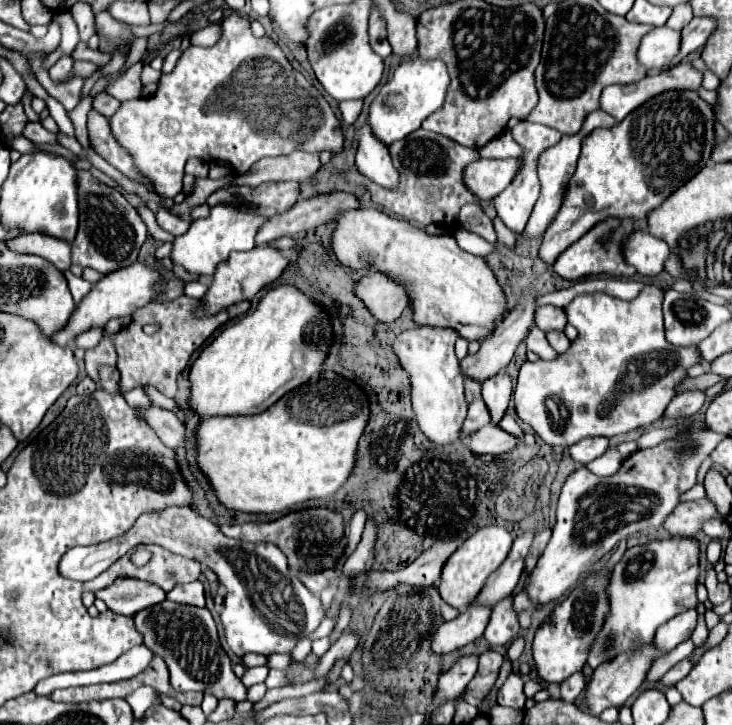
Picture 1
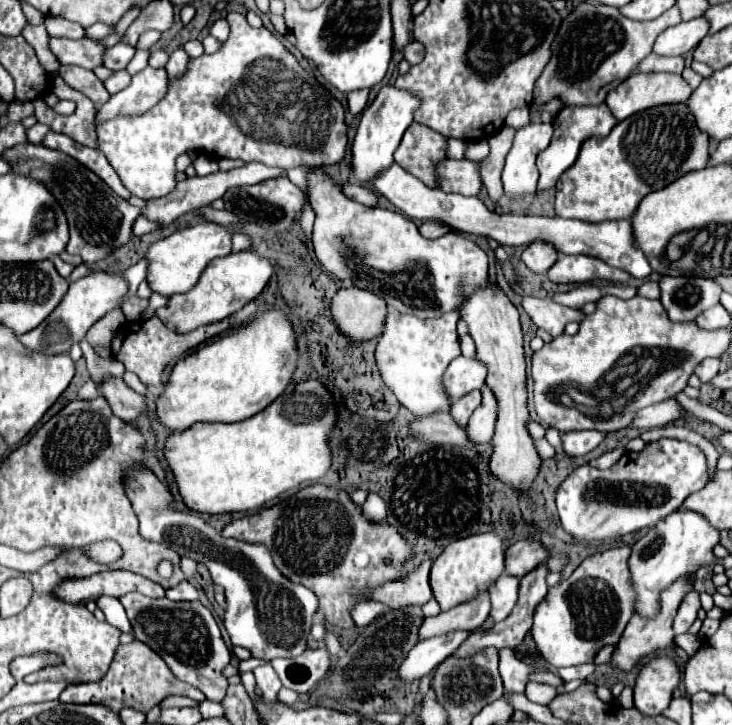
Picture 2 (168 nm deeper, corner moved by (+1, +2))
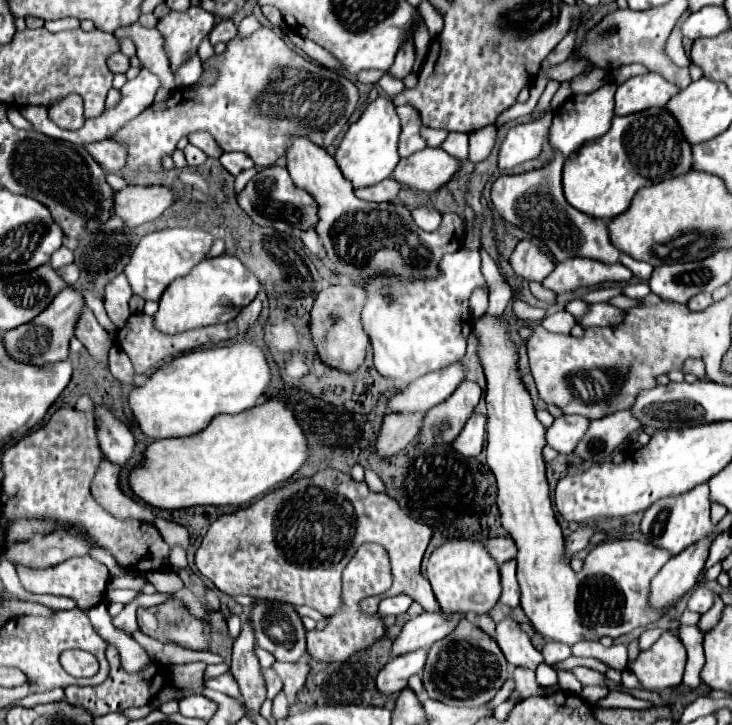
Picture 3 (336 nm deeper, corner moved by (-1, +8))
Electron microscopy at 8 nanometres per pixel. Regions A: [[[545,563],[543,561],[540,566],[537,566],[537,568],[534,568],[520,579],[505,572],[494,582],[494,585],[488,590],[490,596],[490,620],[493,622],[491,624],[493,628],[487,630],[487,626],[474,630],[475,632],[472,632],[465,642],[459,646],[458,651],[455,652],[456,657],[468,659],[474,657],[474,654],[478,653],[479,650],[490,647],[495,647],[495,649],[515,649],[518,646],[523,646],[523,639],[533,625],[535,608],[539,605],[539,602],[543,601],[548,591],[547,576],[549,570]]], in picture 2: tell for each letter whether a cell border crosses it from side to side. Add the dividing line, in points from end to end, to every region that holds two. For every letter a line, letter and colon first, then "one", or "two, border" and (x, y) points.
A: two, border (520, 579), (517, 599), (513, 609), (506, 617), (493, 623)

